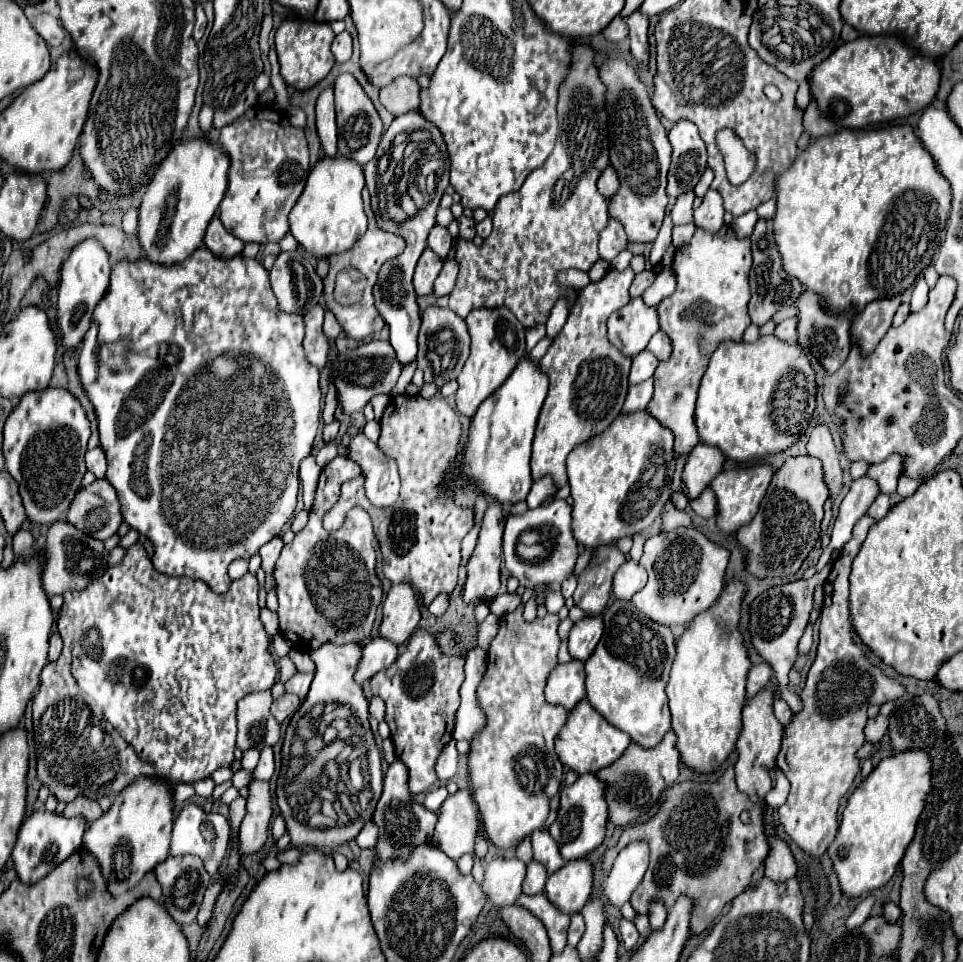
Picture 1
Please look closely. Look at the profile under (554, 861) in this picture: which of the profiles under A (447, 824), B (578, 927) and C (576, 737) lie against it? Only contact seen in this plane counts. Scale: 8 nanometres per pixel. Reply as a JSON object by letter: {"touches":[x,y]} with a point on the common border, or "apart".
{"A":"apart","B":"apart","C":"apart"}

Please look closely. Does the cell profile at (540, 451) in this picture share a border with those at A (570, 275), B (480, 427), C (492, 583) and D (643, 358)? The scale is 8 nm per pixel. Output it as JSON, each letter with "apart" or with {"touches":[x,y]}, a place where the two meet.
{"A":{"touches":[584,286]},"B":{"touches":[537,419]},"C":"apart","D":{"touches":[629,370]}}

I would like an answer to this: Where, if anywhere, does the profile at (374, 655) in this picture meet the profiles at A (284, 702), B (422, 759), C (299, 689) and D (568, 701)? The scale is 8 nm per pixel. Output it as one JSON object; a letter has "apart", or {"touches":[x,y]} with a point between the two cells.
{"A":"apart","B":{"touches":[384,669]},"C":"apart","D":"apart"}

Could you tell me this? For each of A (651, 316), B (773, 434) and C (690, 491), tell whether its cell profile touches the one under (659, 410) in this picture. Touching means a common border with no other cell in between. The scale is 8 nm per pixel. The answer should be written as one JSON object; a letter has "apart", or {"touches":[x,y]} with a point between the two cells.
{"A":{"touches":[658,317]},"B":{"touches":[700,382]},"C":{"touches":[692,448]}}

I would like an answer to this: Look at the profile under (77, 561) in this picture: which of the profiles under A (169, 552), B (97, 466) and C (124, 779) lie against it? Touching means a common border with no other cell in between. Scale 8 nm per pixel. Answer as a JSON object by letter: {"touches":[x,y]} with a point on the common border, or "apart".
{"A":"apart","B":"apart","C":{"touches":[88,584]}}

